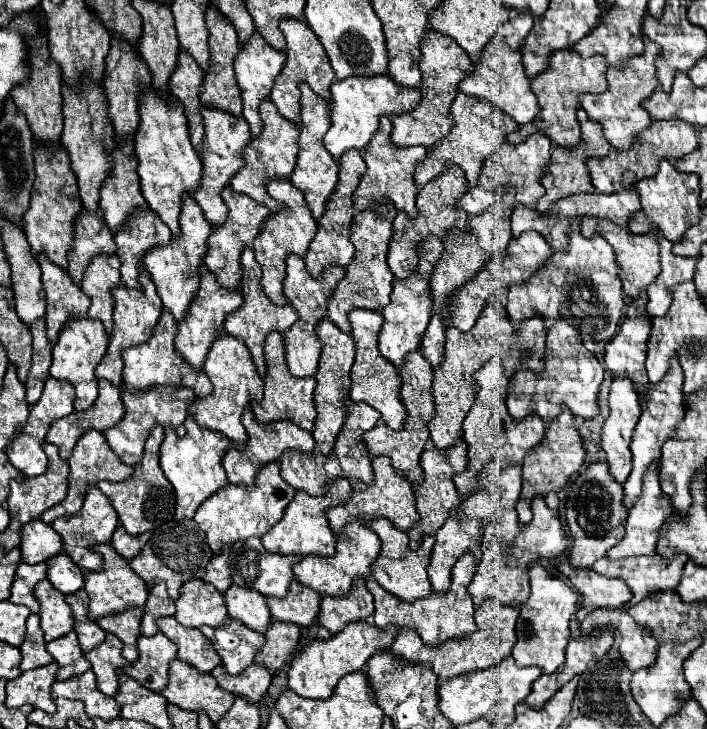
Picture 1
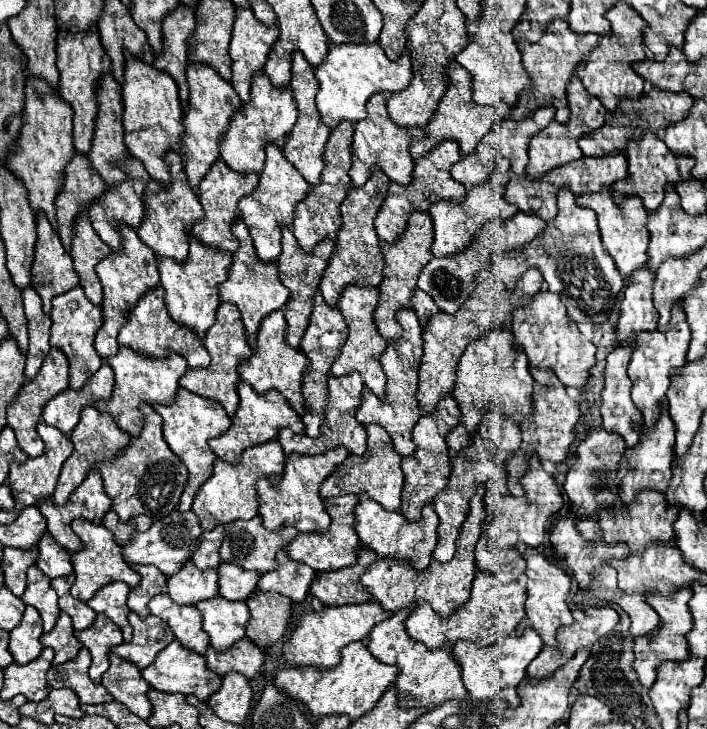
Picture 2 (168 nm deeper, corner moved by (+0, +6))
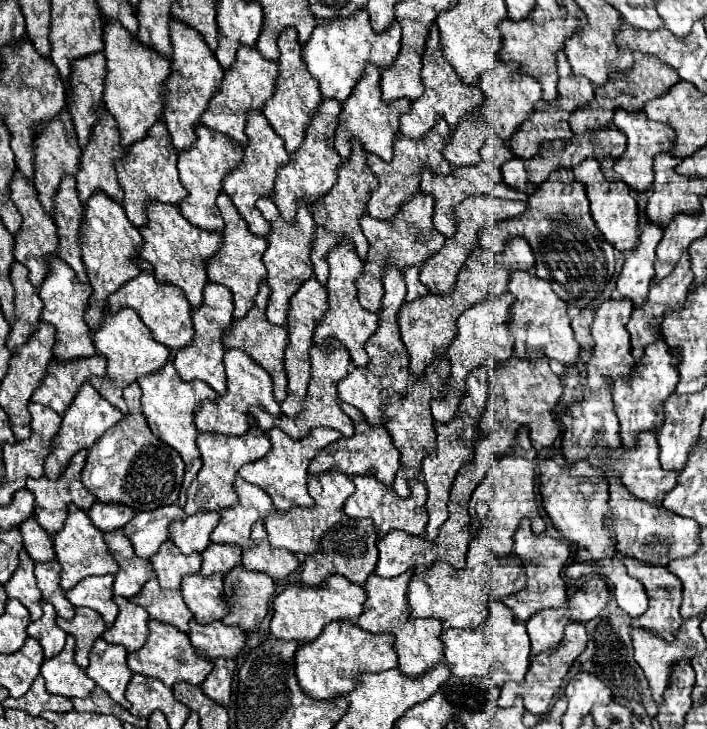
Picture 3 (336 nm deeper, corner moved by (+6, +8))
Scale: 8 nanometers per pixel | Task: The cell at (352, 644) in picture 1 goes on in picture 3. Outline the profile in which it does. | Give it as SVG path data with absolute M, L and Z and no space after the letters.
M337 574L329 576L321 590L315 590L315 586L287 586L273 600L275 614L271 620L271 634L279 640L297 640L299 644L305 644L315 640L331 620L357 620L363 612L363 604L365 590Z

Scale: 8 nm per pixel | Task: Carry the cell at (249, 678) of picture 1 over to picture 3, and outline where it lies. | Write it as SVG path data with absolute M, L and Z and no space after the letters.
M191 620L189 640L209 660L237 658L245 646L245 632L237 626L225 626L219 620L213 624L197 624L197 620Z

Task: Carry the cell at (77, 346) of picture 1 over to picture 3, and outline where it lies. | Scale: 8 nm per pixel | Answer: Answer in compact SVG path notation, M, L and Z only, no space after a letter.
M45 256L49 272L39 288L39 296L43 300L43 312L41 312L41 320L49 322L55 326L57 334L55 334L55 346L53 346L53 354L57 360L75 360L75 358L87 358L95 354L95 346L91 342L91 330L85 324L85 308L87 308L87 300L91 294L91 286L85 282L79 282L75 272L57 256Z

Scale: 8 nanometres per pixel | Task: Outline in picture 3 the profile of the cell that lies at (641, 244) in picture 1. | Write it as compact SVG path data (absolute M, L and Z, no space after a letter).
M583 160L581 164L575 164L573 174L579 182L587 186L587 196L591 202L591 216L597 222L597 228L603 232L605 240L611 242L617 250L627 252L637 246L639 242L639 216L637 216L637 200L631 188L625 182L609 182L599 166L599 160Z

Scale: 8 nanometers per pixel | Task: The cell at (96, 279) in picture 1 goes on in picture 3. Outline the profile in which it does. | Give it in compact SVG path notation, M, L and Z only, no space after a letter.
M63 176L59 190L55 194L55 226L57 226L57 238L59 238L59 248L57 256L67 262L77 278L81 282L87 282L87 272L83 268L81 252L79 252L79 240L77 232L81 230L81 218L83 218L83 204L77 196L77 186L73 176Z

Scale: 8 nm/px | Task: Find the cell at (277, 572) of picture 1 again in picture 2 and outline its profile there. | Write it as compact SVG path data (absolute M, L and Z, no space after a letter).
M261 518L253 520L235 520L225 526L225 540L221 546L221 560L223 562L235 562L237 566L243 566L243 570L255 570L259 574L271 572L277 566L277 550L287 548L287 544L297 536L299 532L295 528L283 528L277 532L267 532L261 524Z

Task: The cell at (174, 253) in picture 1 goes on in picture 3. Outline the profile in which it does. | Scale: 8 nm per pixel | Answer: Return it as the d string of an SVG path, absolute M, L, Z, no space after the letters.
M163 122L153 124L143 140L139 140L127 148L125 156L121 160L117 160L117 174L119 174L119 184L125 192L121 204L127 212L127 218L137 228L147 224L145 206L149 200L179 204L187 196L187 190L183 188L183 184L179 180L179 172L177 172L177 148L173 146L171 136Z

